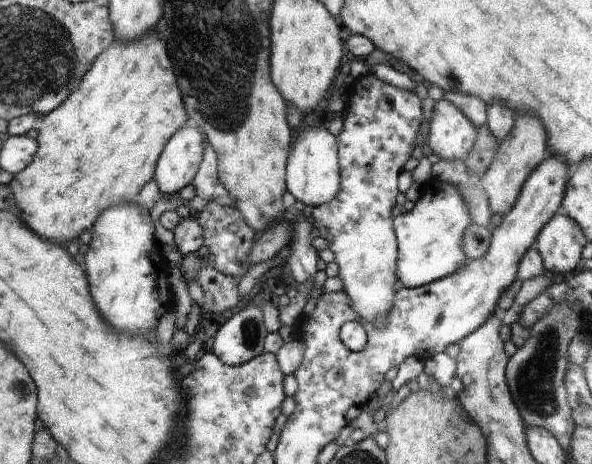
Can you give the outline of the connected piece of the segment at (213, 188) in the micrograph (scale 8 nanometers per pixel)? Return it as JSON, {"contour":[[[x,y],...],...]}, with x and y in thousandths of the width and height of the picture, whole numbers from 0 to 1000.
{"contour":[[[348,310],[346,343],[340,347],[324,394],[331,407],[331,420],[340,429],[365,431],[378,444],[395,448],[395,431],[389,427],[387,414],[382,414],[382,405],[375,401],[370,386],[367,356],[367,332],[355,310]]]}

